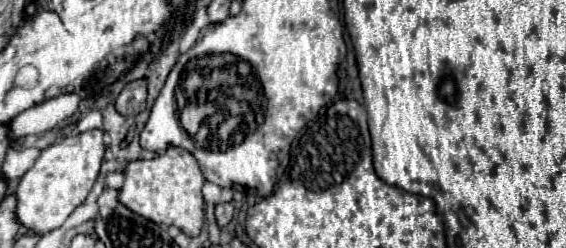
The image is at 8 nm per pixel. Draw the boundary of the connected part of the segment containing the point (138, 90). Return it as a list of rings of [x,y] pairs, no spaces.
[[[138,79],[128,83],[122,89],[122,93],[116,99],[116,111],[120,115],[128,117],[128,115],[138,115],[142,111],[142,103],[146,101],[146,95],[148,95],[146,83],[148,83],[146,79]]]

